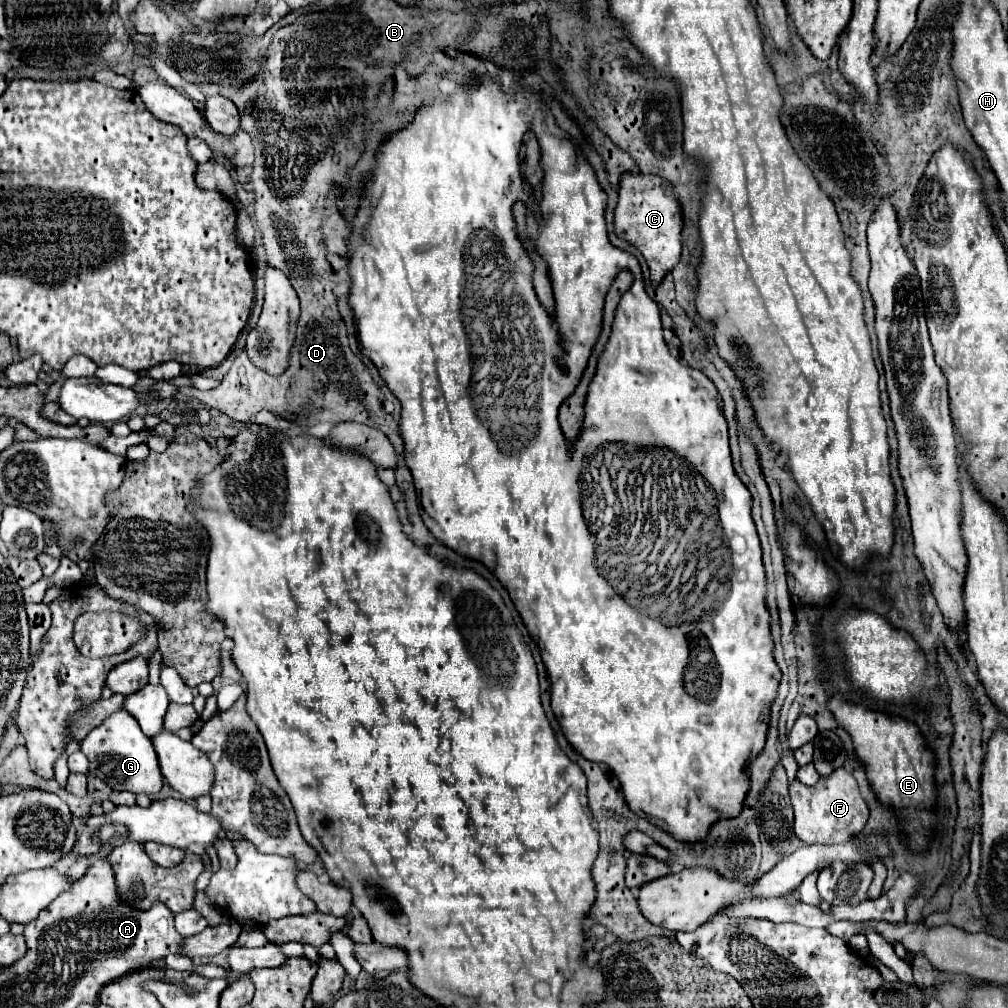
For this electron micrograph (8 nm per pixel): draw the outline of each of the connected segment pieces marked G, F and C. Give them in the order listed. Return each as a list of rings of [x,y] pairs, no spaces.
[[[116,711],[108,715],[98,727],[80,741],[80,751],[88,757],[88,771],[108,783],[114,791],[130,791],[134,795],[154,795],[162,789],[164,777],[158,769],[158,757],[150,745],[150,737],[140,731],[138,721],[128,711]]]
[[[836,769],[830,777],[820,779],[818,785],[806,787],[798,781],[790,785],[790,803],[794,809],[794,833],[802,843],[842,843],[858,835],[870,815],[858,783],[846,769]]]
[[[624,173],[620,179],[620,191],[618,191],[618,205],[614,213],[616,223],[616,235],[634,243],[640,253],[644,255],[652,285],[658,287],[666,273],[678,263],[680,259],[680,231],[682,231],[682,217],[680,207],[674,197],[672,185],[658,177],[658,175],[646,175],[646,173]]]

